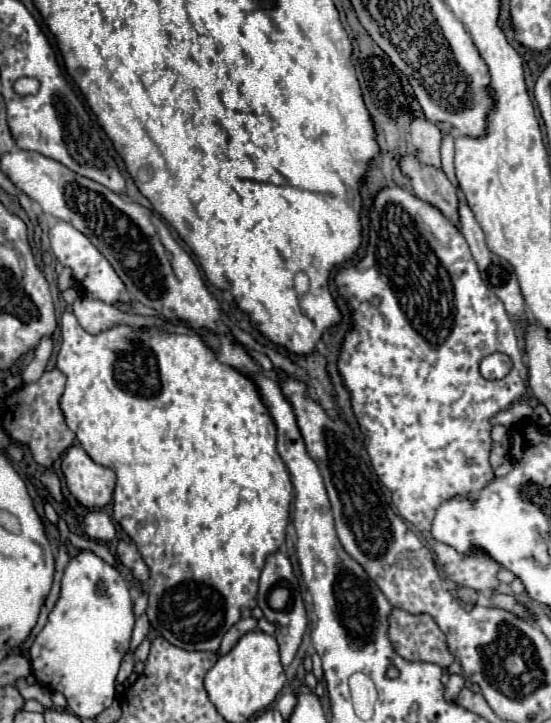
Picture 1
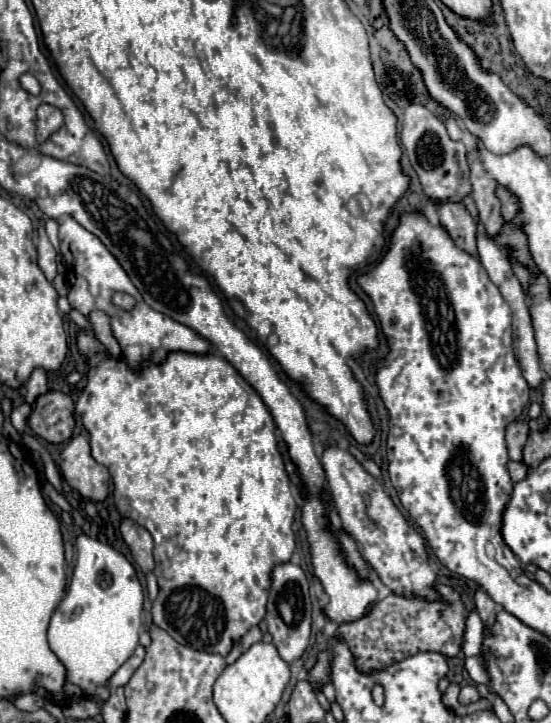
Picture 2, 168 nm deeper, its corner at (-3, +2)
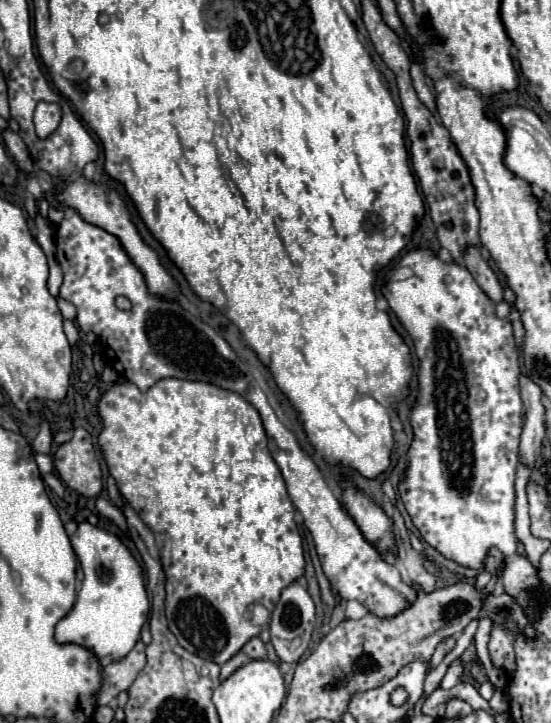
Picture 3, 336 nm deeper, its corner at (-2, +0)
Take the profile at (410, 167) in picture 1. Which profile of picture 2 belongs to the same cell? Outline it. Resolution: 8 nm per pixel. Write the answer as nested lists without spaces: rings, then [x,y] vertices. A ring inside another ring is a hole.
[[[431,201],[435,211],[439,213],[441,225],[447,229],[447,233],[451,235],[451,239],[463,249],[469,251],[471,255],[477,255],[475,249],[475,231],[477,225],[475,221],[471,221],[471,215],[467,211],[467,207],[459,201]]]

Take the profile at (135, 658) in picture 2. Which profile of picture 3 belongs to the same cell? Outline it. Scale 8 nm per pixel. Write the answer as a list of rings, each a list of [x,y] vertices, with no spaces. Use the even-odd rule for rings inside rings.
[[[138,641],[136,647],[124,655],[118,661],[112,661],[110,665],[104,667],[104,685],[98,697],[98,705],[108,705],[110,701],[116,699],[118,693],[126,691],[136,675],[140,673],[140,669],[146,665],[146,655],[144,655],[144,643]]]

